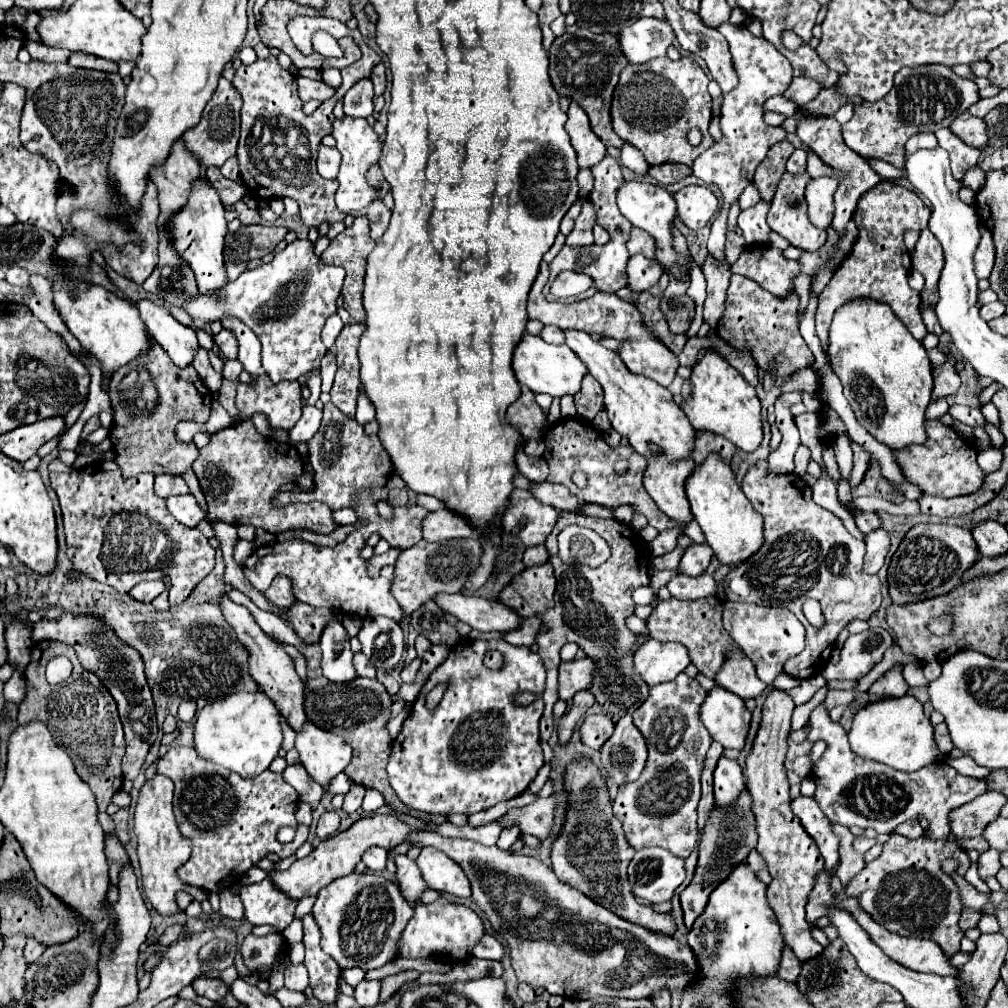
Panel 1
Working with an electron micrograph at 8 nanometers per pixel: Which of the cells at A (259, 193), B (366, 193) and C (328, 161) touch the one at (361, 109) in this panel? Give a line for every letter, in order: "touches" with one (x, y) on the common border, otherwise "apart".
A: touches (354, 84)
B: touches (355, 117)
C: apart

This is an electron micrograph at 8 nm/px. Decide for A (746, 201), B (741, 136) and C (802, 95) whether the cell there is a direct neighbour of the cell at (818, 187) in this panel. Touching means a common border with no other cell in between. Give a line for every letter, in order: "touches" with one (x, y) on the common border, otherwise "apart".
A: apart
B: apart
C: apart

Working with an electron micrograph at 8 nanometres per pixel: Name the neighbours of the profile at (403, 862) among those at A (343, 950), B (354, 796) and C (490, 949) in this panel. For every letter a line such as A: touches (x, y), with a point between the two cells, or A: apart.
A: touches (404, 896)
B: apart
C: apart

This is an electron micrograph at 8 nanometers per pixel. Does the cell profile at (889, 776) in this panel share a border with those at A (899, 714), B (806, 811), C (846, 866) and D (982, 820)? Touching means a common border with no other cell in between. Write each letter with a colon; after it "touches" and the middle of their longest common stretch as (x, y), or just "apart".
A: touches (885, 763)
B: touches (822, 810)
C: touches (840, 825)
D: touches (958, 807)

